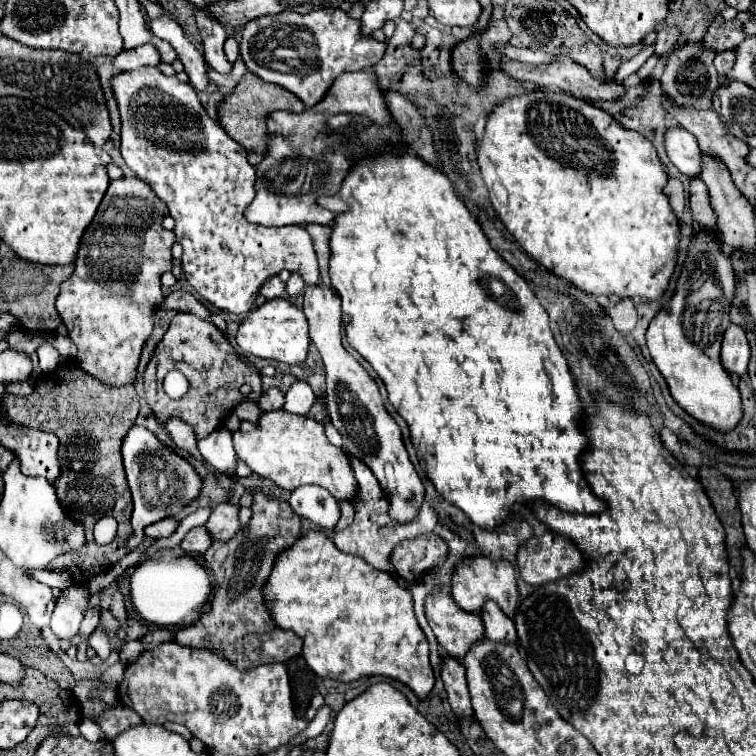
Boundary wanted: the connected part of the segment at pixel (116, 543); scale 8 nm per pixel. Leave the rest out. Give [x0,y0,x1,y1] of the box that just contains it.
[1,359,139,563]

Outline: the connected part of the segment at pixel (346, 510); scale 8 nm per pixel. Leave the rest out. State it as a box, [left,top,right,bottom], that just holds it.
[335,501,355,531]

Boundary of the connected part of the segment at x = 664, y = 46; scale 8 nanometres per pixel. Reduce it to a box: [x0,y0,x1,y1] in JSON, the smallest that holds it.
[653,27,681,57]

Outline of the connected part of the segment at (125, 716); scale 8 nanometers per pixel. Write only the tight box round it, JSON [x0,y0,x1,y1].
[97,705,143,739]

